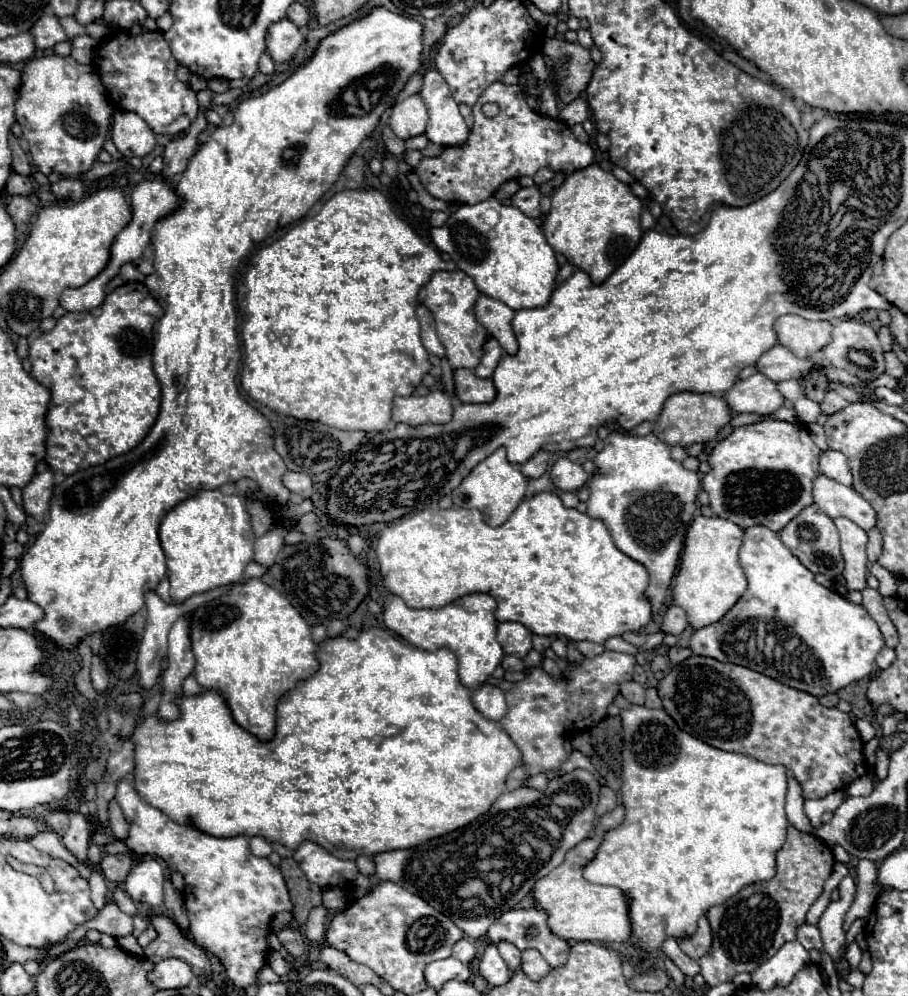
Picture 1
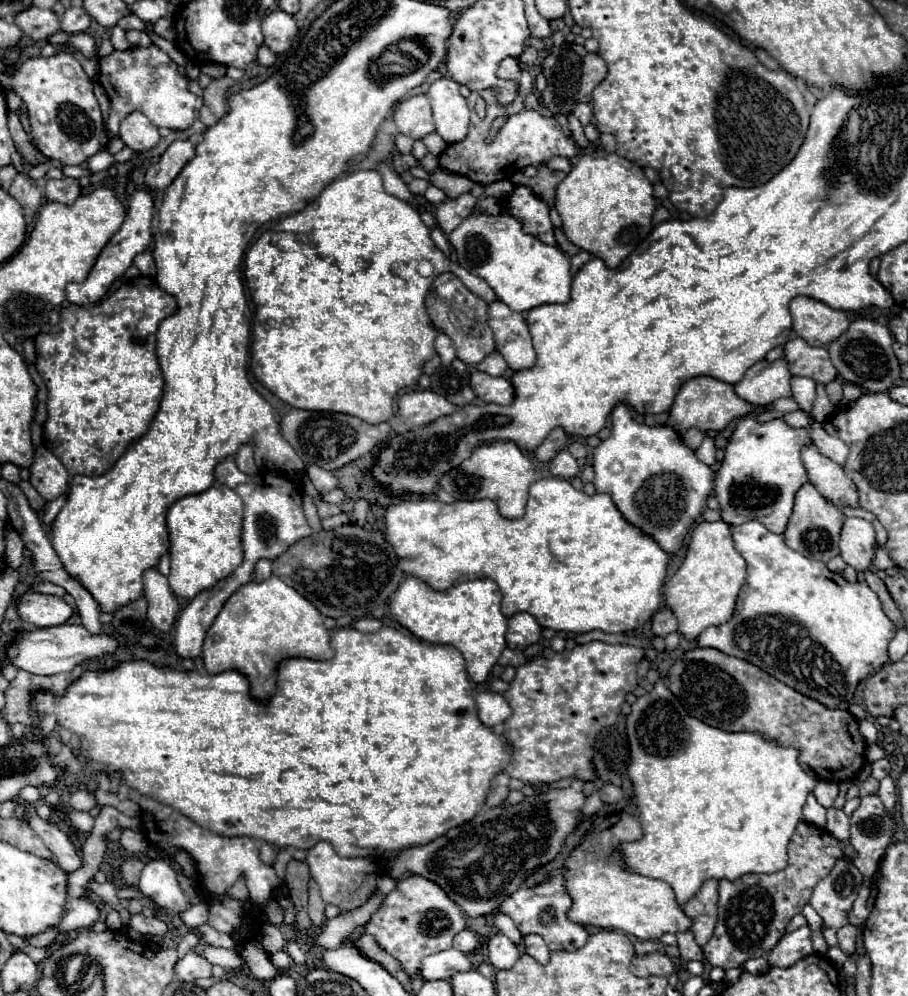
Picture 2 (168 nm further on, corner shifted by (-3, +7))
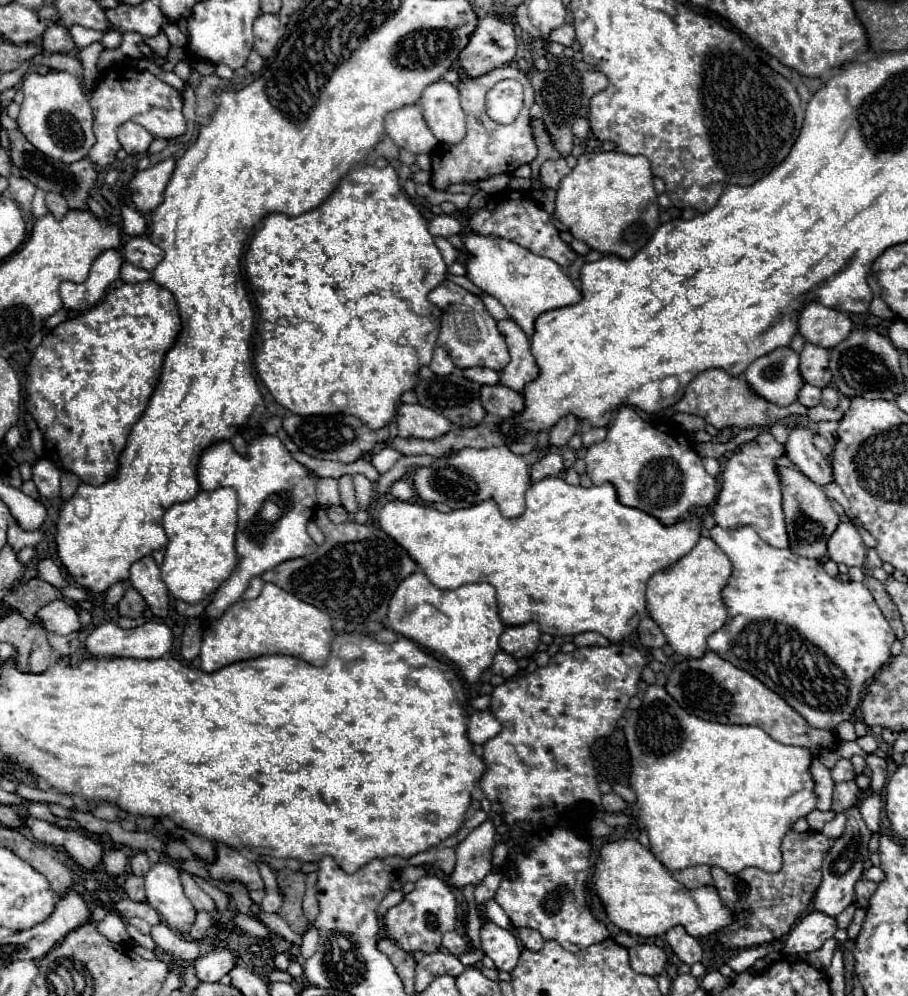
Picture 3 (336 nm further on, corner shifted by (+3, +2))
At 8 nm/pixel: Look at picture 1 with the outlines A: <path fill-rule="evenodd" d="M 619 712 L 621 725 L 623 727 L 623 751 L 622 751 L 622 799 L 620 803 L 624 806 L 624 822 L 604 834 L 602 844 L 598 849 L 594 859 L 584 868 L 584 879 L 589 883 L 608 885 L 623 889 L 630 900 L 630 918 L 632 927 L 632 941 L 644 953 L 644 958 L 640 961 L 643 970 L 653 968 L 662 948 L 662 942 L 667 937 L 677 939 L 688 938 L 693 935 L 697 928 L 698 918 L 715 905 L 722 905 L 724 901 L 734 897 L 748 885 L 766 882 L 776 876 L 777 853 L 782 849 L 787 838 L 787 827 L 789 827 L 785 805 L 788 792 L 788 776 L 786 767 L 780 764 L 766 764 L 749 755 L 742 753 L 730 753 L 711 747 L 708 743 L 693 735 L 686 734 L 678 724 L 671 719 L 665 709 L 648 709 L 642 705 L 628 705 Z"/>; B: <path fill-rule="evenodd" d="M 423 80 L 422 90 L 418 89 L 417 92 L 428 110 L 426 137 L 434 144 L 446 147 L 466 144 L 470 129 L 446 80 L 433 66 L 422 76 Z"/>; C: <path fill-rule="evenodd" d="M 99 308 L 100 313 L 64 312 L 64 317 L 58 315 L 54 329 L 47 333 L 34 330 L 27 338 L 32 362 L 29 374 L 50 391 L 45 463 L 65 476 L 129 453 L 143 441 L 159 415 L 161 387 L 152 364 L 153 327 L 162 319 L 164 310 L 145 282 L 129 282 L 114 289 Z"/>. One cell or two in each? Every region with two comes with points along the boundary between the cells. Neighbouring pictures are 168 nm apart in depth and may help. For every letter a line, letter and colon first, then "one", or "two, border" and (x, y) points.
A: one
B: one
C: one

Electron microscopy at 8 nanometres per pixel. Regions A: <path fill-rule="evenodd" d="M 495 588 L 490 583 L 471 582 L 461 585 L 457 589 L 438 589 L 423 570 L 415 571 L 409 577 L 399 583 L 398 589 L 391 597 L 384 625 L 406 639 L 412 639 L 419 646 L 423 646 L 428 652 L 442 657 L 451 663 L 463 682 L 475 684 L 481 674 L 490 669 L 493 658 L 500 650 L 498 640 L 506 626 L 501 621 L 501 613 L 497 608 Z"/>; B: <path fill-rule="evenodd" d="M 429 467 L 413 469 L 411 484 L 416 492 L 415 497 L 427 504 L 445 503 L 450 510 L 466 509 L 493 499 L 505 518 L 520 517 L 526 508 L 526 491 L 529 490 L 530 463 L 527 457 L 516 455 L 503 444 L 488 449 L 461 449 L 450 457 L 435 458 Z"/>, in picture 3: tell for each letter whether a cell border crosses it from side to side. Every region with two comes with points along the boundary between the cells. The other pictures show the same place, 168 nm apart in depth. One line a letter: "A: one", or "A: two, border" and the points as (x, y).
A: one
B: one

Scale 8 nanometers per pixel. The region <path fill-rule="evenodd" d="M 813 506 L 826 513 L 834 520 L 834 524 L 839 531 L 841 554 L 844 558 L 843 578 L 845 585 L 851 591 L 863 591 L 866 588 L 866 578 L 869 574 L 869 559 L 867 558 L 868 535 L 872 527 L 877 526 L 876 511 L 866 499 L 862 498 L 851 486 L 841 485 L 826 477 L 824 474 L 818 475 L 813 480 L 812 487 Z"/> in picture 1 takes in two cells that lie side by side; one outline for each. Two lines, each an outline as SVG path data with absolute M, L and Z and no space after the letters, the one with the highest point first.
M820 474L813 480L812 497L813 506L831 518L836 515L845 517L864 531L870 531L877 526L876 511L851 486L841 485Z
M836 515L834 524L839 531L841 554L844 558L843 578L845 585L851 591L863 591L866 588L866 578L869 574L869 559L867 558L868 535L854 521Z

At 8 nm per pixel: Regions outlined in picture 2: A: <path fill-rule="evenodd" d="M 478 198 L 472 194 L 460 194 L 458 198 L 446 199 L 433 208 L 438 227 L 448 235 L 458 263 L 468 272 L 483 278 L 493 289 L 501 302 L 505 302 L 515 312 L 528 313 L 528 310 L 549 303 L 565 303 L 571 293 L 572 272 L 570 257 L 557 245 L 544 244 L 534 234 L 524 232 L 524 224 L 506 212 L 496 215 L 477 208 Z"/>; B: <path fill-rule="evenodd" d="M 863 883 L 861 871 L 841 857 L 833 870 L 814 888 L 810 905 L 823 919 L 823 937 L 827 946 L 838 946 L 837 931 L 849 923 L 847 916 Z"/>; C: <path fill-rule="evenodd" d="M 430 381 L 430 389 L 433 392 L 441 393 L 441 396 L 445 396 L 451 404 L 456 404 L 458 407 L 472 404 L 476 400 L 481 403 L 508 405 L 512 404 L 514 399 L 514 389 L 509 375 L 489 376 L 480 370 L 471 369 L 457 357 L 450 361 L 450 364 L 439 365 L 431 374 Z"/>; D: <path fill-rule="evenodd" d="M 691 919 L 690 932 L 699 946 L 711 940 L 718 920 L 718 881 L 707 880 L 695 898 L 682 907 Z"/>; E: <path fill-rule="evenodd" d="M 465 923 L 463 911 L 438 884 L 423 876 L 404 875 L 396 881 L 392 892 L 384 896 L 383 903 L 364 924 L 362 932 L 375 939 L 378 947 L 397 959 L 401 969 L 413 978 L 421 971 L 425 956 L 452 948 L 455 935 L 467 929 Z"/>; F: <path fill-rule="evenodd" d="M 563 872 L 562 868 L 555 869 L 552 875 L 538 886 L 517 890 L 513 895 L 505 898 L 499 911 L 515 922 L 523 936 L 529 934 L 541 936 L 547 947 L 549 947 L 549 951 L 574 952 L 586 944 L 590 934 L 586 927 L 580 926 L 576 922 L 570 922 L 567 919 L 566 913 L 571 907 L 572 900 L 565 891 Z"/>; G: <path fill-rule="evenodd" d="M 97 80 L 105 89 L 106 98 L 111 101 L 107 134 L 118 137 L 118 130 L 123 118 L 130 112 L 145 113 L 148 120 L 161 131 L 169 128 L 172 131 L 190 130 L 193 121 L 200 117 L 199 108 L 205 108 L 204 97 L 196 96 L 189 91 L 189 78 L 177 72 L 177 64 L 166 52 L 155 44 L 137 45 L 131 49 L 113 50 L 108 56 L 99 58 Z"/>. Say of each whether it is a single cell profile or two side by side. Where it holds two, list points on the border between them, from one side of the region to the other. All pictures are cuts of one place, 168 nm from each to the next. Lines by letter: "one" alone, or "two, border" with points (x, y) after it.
A: two, border (477, 208), (469, 213), (448, 235)
B: one
C: two, border (472, 369), (468, 375), (468, 385), (477, 399)
D: one
E: one
F: one
G: one

